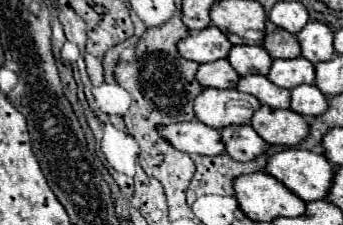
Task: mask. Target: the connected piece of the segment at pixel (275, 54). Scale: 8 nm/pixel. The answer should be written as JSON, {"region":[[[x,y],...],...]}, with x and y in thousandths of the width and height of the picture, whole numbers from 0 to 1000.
{"region":[[[778,89],[778,142],[767,178],[767,213],[784,231],[784,249],[802,258],[866,258],[872,249],[872,196],[854,151],[831,142],[825,124],[808,124],[796,98]]]}

